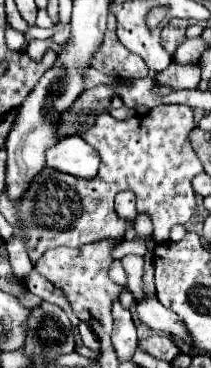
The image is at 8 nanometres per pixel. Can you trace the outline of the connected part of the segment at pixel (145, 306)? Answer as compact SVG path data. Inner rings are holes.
M148 252L148 266L144 268L142 282L144 282L144 298L136 300L138 318L146 326L174 334L190 344L190 340L186 340L186 328L182 328L182 322L178 320L178 316L174 316L174 312L170 312L168 308L162 308L162 304L154 294L154 258L150 252Z

